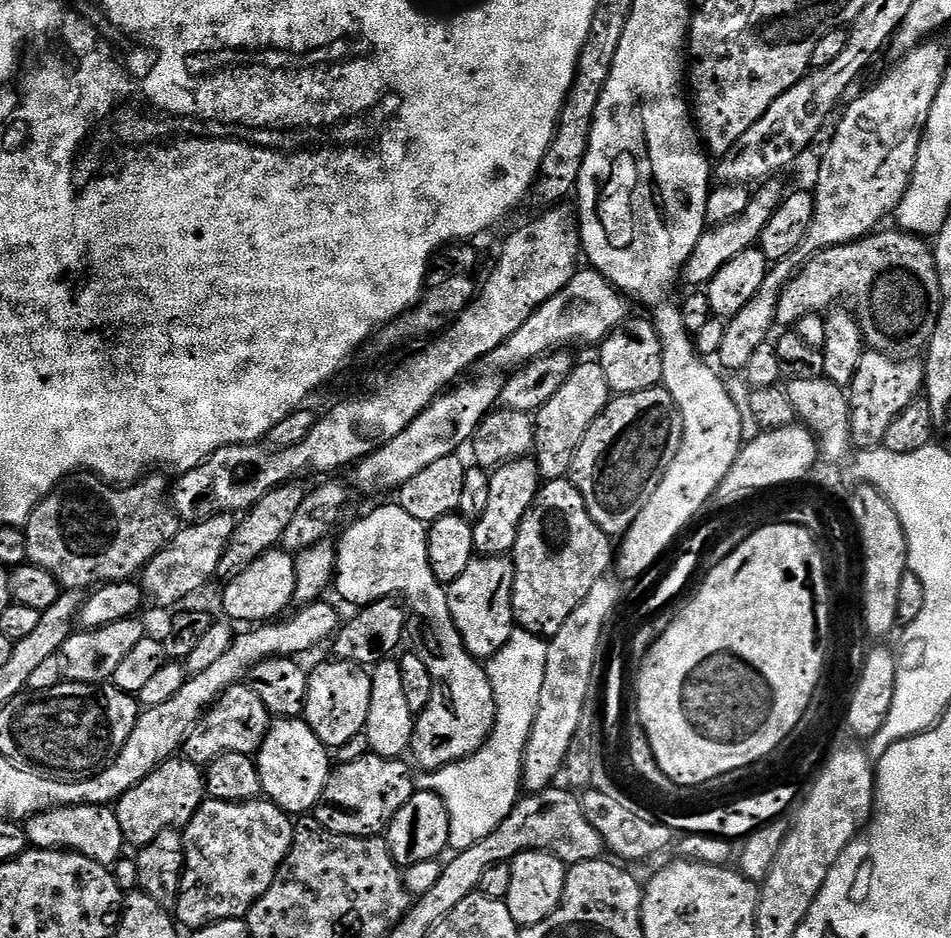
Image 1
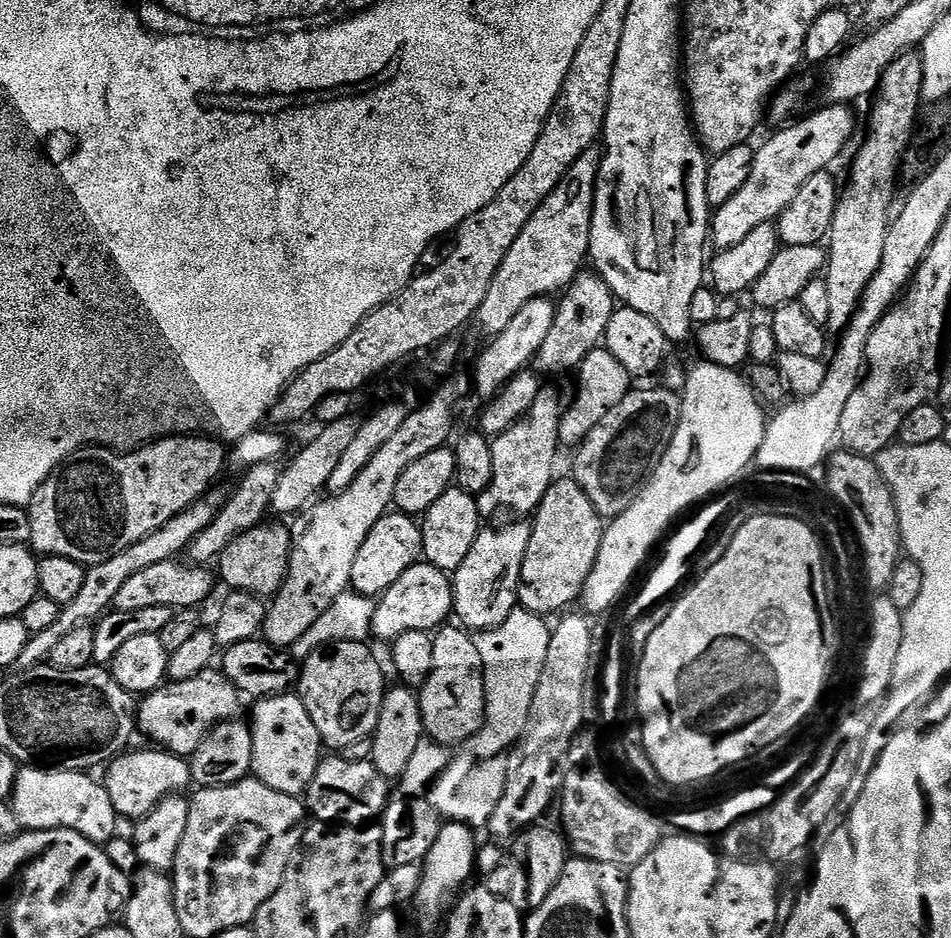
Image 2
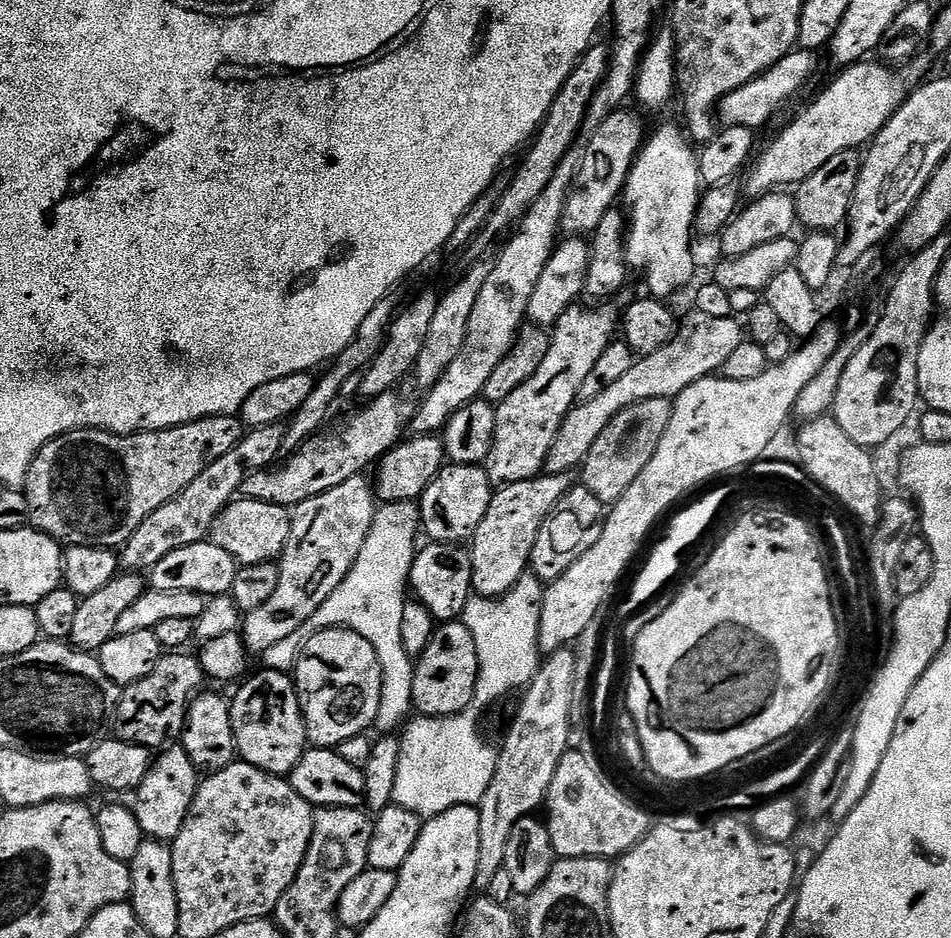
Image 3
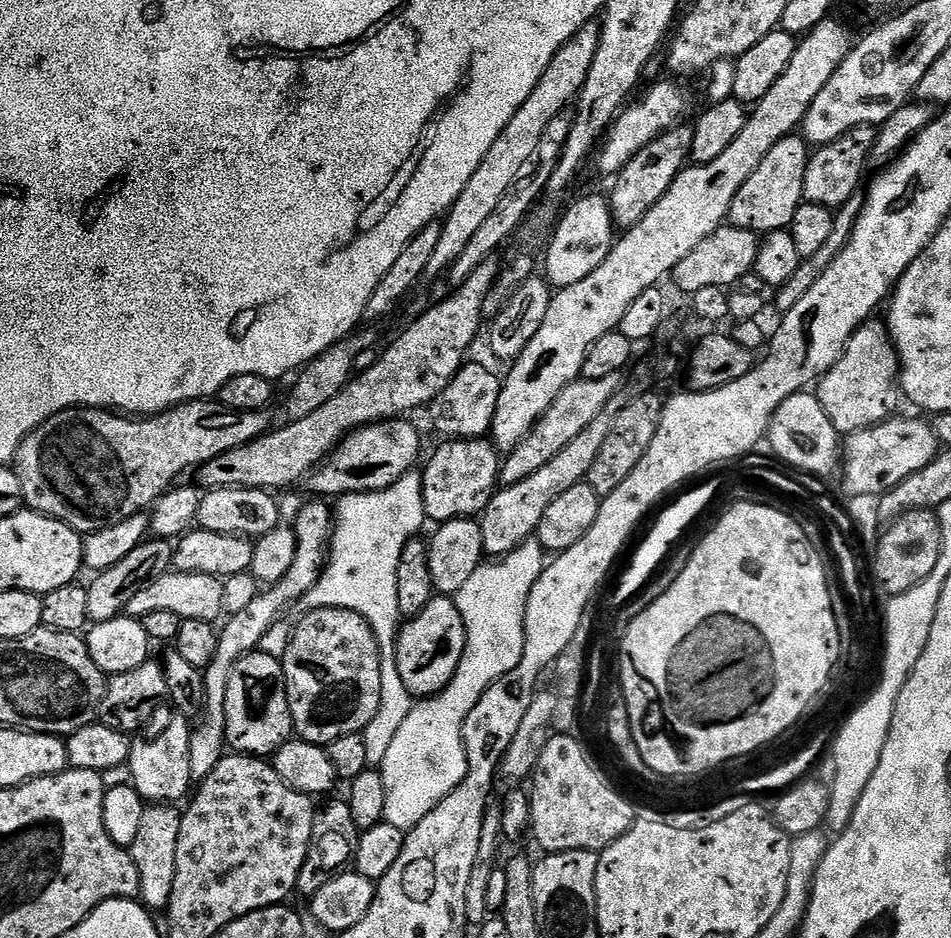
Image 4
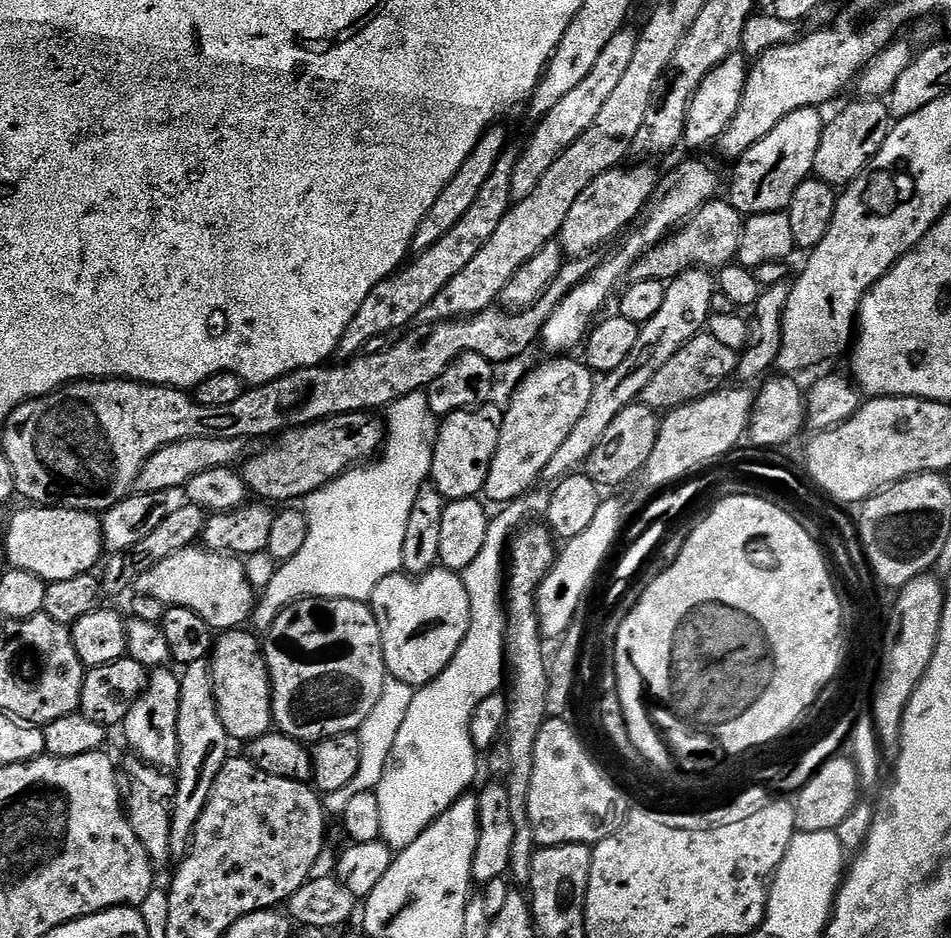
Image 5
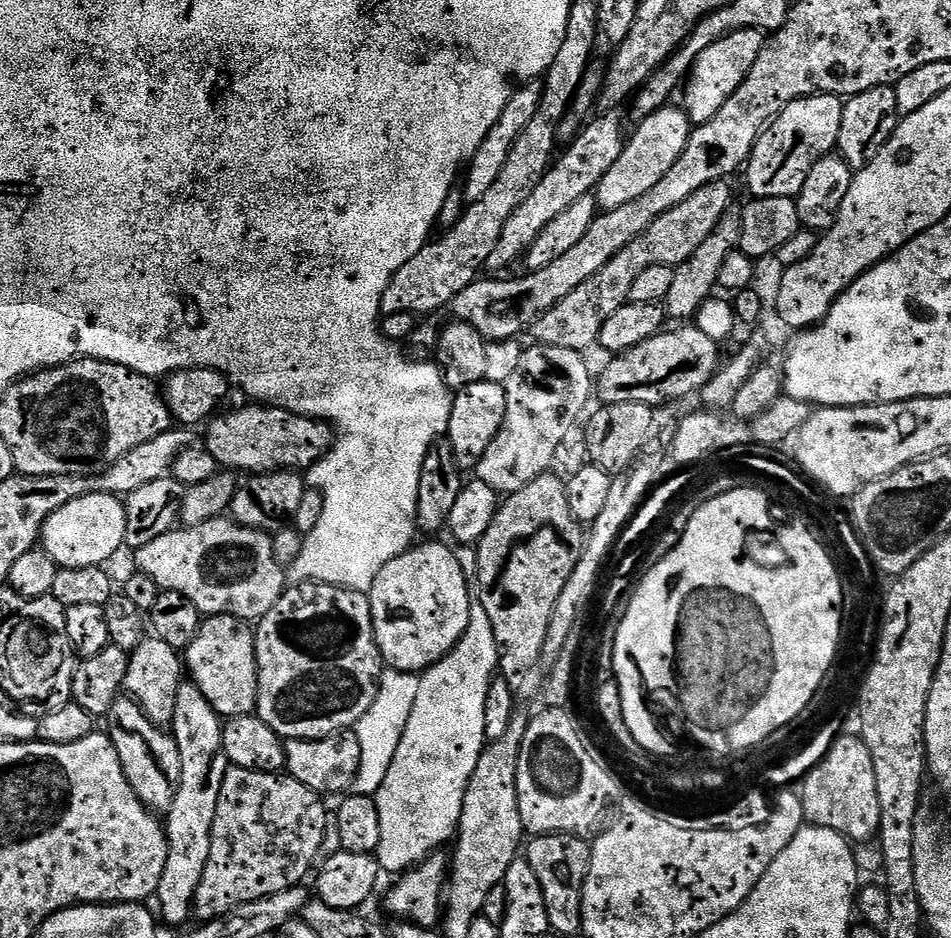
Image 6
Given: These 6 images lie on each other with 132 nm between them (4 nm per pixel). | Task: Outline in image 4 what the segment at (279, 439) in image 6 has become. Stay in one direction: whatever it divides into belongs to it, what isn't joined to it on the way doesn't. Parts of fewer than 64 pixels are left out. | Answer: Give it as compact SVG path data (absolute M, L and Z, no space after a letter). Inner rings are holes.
M408 418L379 420L377 424L356 428L344 437L331 456L310 477L310 485L320 495L317 497L339 498L349 496L352 492L386 490L407 472L413 471L421 463L420 432L410 421Z

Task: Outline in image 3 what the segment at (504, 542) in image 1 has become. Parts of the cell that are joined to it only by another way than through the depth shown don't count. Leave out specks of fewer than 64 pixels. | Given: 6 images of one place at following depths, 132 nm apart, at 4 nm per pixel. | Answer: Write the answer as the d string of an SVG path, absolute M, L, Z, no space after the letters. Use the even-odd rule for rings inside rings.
M608 306L580 307L568 308L558 318L558 322L552 325L550 335L547 337L546 358L542 358L542 363L539 364L538 370L534 370L534 375L527 382L522 382L522 386L518 386L518 390L514 390L514 394L510 394L510 398L495 405L494 442L490 446L490 454L486 461L488 479L492 481L493 485L503 486L514 482L526 482L544 472L546 454L550 452L550 446L554 444L558 426L562 426L566 414L571 410L572 405L577 403L582 390L582 382L588 377L590 370L594 370L598 358L602 358L602 350L606 350L606 346L613 343L614 336L611 336L611 332L612 327L615 324L617 327L618 324L617 313L615 316Z

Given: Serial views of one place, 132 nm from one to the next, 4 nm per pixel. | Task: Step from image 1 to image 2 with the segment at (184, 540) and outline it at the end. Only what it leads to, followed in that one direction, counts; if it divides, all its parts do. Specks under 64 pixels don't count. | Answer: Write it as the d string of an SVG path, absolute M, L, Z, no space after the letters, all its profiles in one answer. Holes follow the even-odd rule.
M279 463L259 464L253 468L247 469L243 473L244 476L236 484L236 489L225 499L220 505L220 512L215 516L215 520L204 528L198 536L191 542L188 547L189 559L193 563L201 566L212 563L224 552L226 546L240 534L248 532L255 528L269 515L272 499L274 498L274 486L278 486L278 478L280 477L282 468Z

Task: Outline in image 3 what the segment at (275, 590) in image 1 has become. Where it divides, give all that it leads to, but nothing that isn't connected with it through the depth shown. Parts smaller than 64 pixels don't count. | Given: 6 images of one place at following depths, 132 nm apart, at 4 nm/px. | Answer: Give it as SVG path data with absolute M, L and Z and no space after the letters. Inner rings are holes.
M247 500L228 505L214 518L211 528L210 539L214 546L222 546L226 554L230 554L237 562L237 565L266 564L275 561L284 553L286 538L290 538L290 526L292 525L292 512L280 504L258 502Z

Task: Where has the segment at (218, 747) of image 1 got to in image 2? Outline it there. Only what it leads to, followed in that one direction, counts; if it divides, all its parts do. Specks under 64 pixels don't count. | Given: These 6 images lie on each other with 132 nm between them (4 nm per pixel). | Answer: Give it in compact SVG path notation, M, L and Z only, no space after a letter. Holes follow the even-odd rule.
M209 666L192 678L165 682L147 693L136 710L136 727L139 735L149 736L153 740L149 741L163 751L190 758L215 724L241 715L240 700L242 693L236 689L234 682L230 682L219 667Z

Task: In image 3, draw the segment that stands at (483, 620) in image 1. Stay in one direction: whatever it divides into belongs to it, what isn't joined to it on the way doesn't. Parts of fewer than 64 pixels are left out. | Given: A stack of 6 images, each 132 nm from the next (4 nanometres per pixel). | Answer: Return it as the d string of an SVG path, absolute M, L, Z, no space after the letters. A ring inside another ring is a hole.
M567 472L553 476L541 474L526 482L506 484L493 491L490 510L486 510L486 518L478 522L478 530L470 541L472 590L475 595L491 598L505 596L525 576L542 522L573 486L573 473Z

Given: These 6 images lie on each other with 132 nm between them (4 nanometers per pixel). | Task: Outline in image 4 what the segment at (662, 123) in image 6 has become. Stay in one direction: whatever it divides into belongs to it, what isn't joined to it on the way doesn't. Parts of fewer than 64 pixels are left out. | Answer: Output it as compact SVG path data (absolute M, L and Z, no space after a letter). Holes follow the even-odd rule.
M584 196L581 200L574 200L563 209L551 233L552 241L548 244L548 253L545 254L544 260L542 256L543 275L556 290L574 286L574 282L582 282L582 278L594 274L594 270L602 266L606 254L610 254L614 243L614 225L609 201L600 196Z

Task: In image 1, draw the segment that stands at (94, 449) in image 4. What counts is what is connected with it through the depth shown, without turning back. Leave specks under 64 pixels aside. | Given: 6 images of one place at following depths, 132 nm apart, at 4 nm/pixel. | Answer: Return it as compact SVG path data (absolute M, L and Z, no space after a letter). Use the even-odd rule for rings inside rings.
M95 472L72 473L30 514L26 525L26 550L31 563L50 570L64 590L95 589L102 584L139 577L146 565L179 534L182 521L170 503L170 480L148 474L127 486L109 484Z

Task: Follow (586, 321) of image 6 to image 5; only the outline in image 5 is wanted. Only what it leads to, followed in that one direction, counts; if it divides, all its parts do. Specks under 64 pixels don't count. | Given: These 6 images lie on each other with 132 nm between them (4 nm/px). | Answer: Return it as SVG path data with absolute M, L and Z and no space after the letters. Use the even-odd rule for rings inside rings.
M717 198L703 204L695 216L683 226L676 229L629 270L629 281L650 282L651 280L673 280L682 275L687 268L706 268L719 270L725 264L731 264L740 255L740 243L744 233L745 217L727 199Z

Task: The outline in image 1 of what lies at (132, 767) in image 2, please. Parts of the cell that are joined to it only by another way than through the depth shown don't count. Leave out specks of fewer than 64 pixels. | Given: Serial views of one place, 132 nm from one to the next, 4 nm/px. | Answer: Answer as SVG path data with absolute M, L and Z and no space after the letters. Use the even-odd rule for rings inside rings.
M173 758L142 778L134 790L126 790L126 794L116 801L114 811L125 841L131 847L133 844L133 849L139 850L154 842L154 838L158 838L158 834L167 828L183 829L185 824L192 821L205 799L206 776L201 765L192 764L183 758Z

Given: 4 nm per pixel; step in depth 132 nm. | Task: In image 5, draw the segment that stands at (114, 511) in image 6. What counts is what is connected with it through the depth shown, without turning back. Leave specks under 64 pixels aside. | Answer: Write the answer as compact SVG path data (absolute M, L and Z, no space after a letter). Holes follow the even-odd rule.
M24 507L28 508L22 509L9 522L8 533L4 536L4 552L8 555L12 568L26 570L46 582L51 582L92 572L95 564L101 563L105 555L104 531L100 525L101 517L97 513L61 507Z

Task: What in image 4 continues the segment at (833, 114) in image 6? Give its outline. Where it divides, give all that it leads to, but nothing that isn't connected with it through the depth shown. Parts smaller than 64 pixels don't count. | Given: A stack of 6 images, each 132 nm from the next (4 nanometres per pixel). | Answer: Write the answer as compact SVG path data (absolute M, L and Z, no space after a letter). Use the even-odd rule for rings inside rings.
M793 134L782 138L782 142L770 149L766 158L762 158L758 170L746 178L742 190L734 194L734 206L730 206L727 223L733 228L757 234L785 231L804 200L804 179L809 155L810 145L803 135Z

